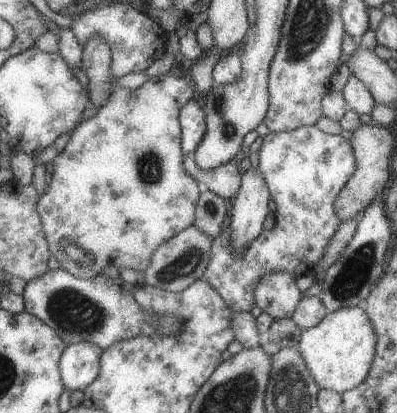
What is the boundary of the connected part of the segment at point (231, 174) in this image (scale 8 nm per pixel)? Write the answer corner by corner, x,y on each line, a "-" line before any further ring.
184,154
182,168
184,172
198,183
203,183
210,192
226,201
234,199
241,185
241,174
234,161
216,167
214,170
200,170
194,162
193,155

